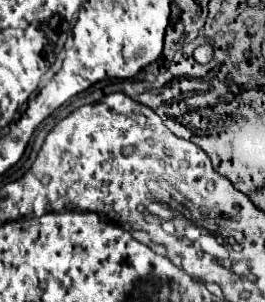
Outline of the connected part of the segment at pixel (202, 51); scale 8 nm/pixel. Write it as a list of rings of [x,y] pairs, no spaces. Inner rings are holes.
[[[208,43],[196,47],[196,51],[194,51],[194,59],[196,59],[200,65],[206,65],[208,61],[212,61],[212,57],[214,57],[214,47],[208,45]]]

